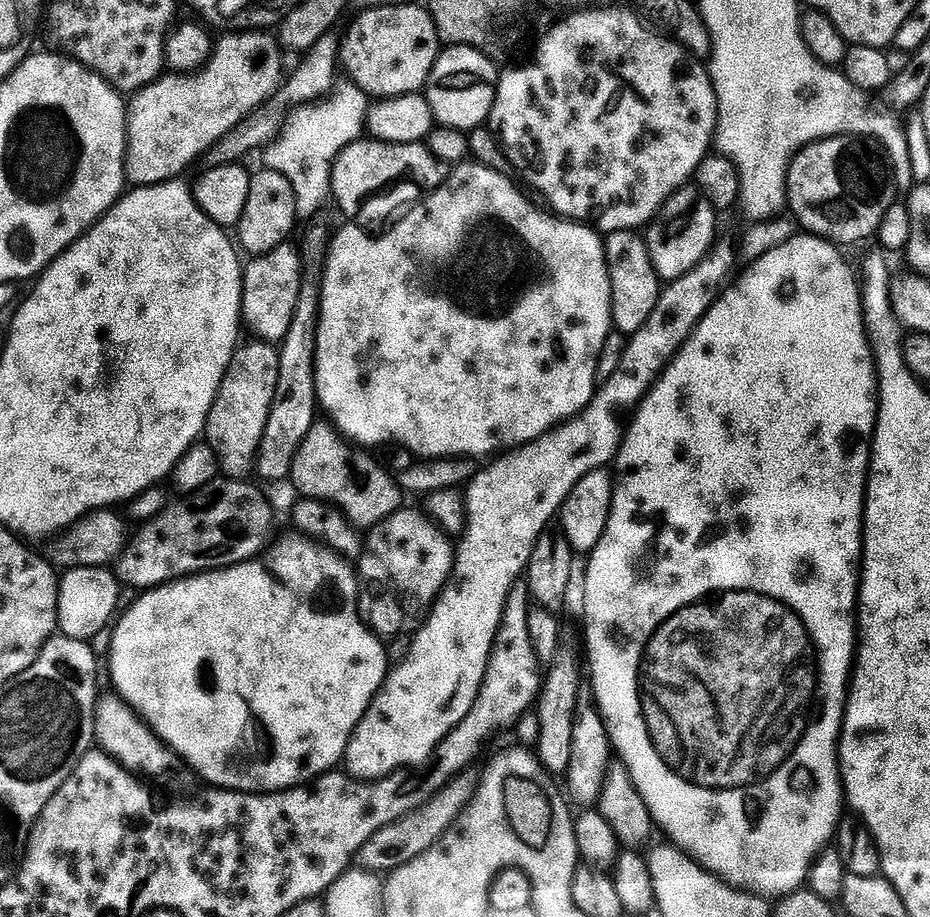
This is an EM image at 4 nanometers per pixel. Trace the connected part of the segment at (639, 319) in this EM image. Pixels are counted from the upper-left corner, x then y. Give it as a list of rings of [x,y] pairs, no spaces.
[[[639,231],[610,232],[604,240],[604,257],[612,287],[612,323],[615,331],[631,334],[646,326],[646,318],[654,314],[662,291],[660,275],[654,270],[648,253],[647,239]]]

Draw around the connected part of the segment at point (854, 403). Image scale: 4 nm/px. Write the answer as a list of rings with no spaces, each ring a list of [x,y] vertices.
[[[797,234],[797,235],[795,235],[795,236],[793,236],[793,237],[792,237],[792,239],[791,239],[791,240],[787,240],[787,242],[786,242],[786,243],[784,243],[784,244],[783,244],[783,245],[782,245],[782,246],[778,246],[778,247],[777,247],[777,248],[775,248],[775,249],[774,249],[774,250],[770,250],[770,251],[769,251],[769,252],[767,252],[767,253],[766,253],[766,254],[762,254],[762,258],[758,258],[758,259],[757,259],[757,260],[754,260],[754,261],[751,261],[751,263],[749,263],[749,264],[748,264],[748,265],[747,265],[747,267],[748,267],[748,269],[746,269],[746,270],[745,270],[745,272],[744,272],[744,273],[742,273],[742,274],[741,274],[741,276],[740,276],[740,277],[738,277],[738,278],[737,278],[737,280],[736,280],[736,285],[734,285],[734,286],[733,286],[733,288],[731,288],[731,286],[728,286],[728,287],[725,287],[725,288],[724,288],[724,289],[723,289],[723,291],[721,291],[721,292],[720,292],[720,293],[719,293],[719,296],[718,296],[718,298],[716,298],[716,299],[713,299],[713,301],[712,301],[712,303],[711,303],[711,305],[710,305],[710,307],[709,307],[709,309],[708,309],[708,312],[707,312],[707,313],[706,313],[706,314],[705,314],[705,315],[704,315],[704,317],[702,317],[702,318],[701,318],[701,320],[700,320],[700,323],[699,323],[699,324],[697,324],[697,326],[696,326],[696,329],[695,329],[695,330],[693,330],[693,332],[692,332],[692,336],[691,336],[691,337],[690,337],[690,338],[689,338],[689,339],[688,339],[688,341],[687,341],[687,342],[686,342],[686,343],[685,343],[685,344],[684,344],[684,347],[683,347],[683,348],[681,348],[681,349],[680,349],[680,351],[679,351],[679,352],[677,352],[677,354],[676,354],[676,357],[675,357],[675,358],[673,358],[673,359],[672,359],[672,362],[671,362],[671,364],[669,364],[669,365],[668,365],[668,367],[667,367],[667,368],[665,368],[665,370],[664,370],[664,374],[663,374],[663,376],[661,376],[661,377],[660,377],[660,379],[659,379],[659,380],[657,380],[657,381],[656,381],[656,383],[655,383],[655,384],[653,384],[653,385],[652,385],[652,388],[651,388],[651,390],[650,390],[650,391],[648,391],[648,394],[647,394],[647,396],[645,396],[645,397],[644,397],[644,399],[643,399],[643,400],[641,400],[641,401],[640,401],[640,406],[639,406],[639,408],[637,408],[637,409],[635,409],[635,412],[634,412],[634,415],[633,415],[633,416],[632,416],[632,417],[631,417],[631,420],[630,420],[630,423],[629,423],[629,424],[628,424],[628,425],[627,425],[627,428],[626,428],[626,431],[625,431],[625,433],[624,433],[624,443],[623,443],[623,444],[621,444],[621,446],[620,446],[620,452],[619,452],[619,454],[617,454],[617,455],[616,455],[616,458],[615,458],[615,461],[614,461],[614,484],[615,484],[615,488],[614,488],[614,491],[613,491],[613,494],[612,494],[612,513],[611,513],[611,514],[610,514],[610,518],[609,518],[609,519],[608,519],[608,525],[607,525],[607,526],[606,526],[606,530],[605,530],[605,531],[604,531],[604,533],[603,533],[603,534],[602,534],[602,538],[601,538],[601,539],[600,539],[600,545],[598,545],[598,546],[597,546],[597,547],[596,547],[596,548],[595,548],[595,550],[593,550],[593,552],[591,552],[591,553],[590,553],[590,555],[589,555],[589,556],[588,556],[588,557],[587,557],[587,560],[588,560],[588,573],[586,573],[586,574],[585,574],[585,576],[584,576],[584,636],[585,636],[585,638],[586,638],[586,639],[588,639],[588,664],[589,664],[589,666],[590,666],[590,667],[592,667],[592,685],[590,685],[590,691],[591,691],[591,693],[592,693],[592,695],[593,695],[593,697],[594,697],[594,703],[595,703],[595,705],[596,705],[596,707],[597,707],[597,708],[599,708],[599,710],[600,710],[600,716],[601,716],[601,718],[603,718],[603,719],[604,719],[604,725],[605,725],[605,727],[607,727],[607,728],[608,728],[608,739],[609,739],[609,741],[610,741],[610,748],[611,748],[611,751],[612,751],[612,752],[614,752],[614,751],[616,751],[616,752],[617,752],[617,754],[618,754],[618,755],[620,755],[620,760],[619,760],[619,763],[620,763],[620,764],[621,764],[621,765],[623,765],[623,767],[625,767],[625,768],[627,768],[627,770],[628,770],[628,777],[630,777],[630,778],[631,778],[631,780],[632,780],[632,784],[633,784],[633,786],[635,786],[635,787],[636,787],[636,789],[637,789],[637,790],[638,790],[638,794],[639,794],[639,795],[640,795],[640,797],[641,797],[641,798],[642,798],[642,802],[643,802],[643,803],[644,803],[644,805],[645,805],[645,806],[646,806],[646,807],[648,807],[648,813],[649,813],[649,815],[650,815],[650,816],[651,816],[651,823],[652,823],[652,824],[653,824],[653,825],[655,825],[655,827],[656,827],[656,828],[657,828],[657,829],[659,829],[659,830],[660,830],[660,828],[661,828],[661,830],[662,830],[662,831],[664,831],[664,832],[665,832],[665,834],[666,834],[666,835],[668,835],[668,836],[669,836],[669,838],[670,838],[670,839],[672,839],[672,840],[669,840],[669,841],[671,841],[671,843],[672,843],[672,844],[673,844],[673,845],[675,845],[675,847],[676,847],[676,848],[678,848],[678,849],[679,849],[679,850],[680,850],[680,851],[681,851],[681,852],[683,852],[683,853],[685,853],[685,854],[687,854],[687,855],[688,855],[688,856],[690,856],[690,857],[691,857],[691,858],[692,858],[692,859],[693,859],[693,860],[695,860],[695,861],[696,861],[696,863],[697,863],[697,864],[699,864],[699,865],[700,865],[700,867],[701,867],[701,868],[704,868],[704,869],[705,869],[705,871],[707,871],[707,872],[710,872],[710,873],[712,873],[712,875],[713,875],[713,876],[715,876],[715,877],[716,877],[716,879],[718,879],[718,880],[722,880],[722,881],[724,881],[724,883],[725,883],[725,884],[727,884],[727,885],[729,885],[729,886],[731,886],[731,887],[733,887],[733,888],[735,888],[735,889],[737,889],[737,890],[743,890],[743,891],[745,891],[745,892],[747,892],[747,893],[749,893],[749,894],[755,894],[755,895],[756,895],[756,896],[758,896],[758,897],[760,897],[760,898],[769,898],[769,897],[768,897],[768,896],[788,896],[788,895],[790,895],[790,894],[791,894],[791,892],[796,892],[796,891],[798,891],[798,890],[799,890],[799,888],[800,888],[800,887],[802,887],[802,886],[803,886],[803,884],[804,884],[804,887],[805,887],[805,884],[806,884],[806,881],[807,881],[807,880],[808,880],[808,879],[809,879],[809,876],[810,876],[810,873],[811,873],[811,871],[812,871],[812,868],[813,868],[813,865],[814,865],[814,864],[815,864],[815,863],[816,863],[816,861],[817,861],[817,859],[818,859],[818,857],[819,857],[819,855],[820,855],[820,853],[821,853],[821,852],[823,852],[823,851],[825,851],[825,849],[827,849],[827,848],[828,848],[828,847],[829,847],[829,844],[828,844],[828,839],[830,839],[830,838],[831,838],[831,836],[832,836],[832,835],[834,835],[834,834],[835,834],[835,832],[836,832],[836,823],[838,823],[838,822],[839,822],[839,820],[840,820],[840,800],[841,800],[841,804],[842,804],[842,773],[841,773],[841,771],[840,771],[840,757],[839,757],[839,755],[840,755],[840,745],[839,745],[839,743],[840,743],[840,733],[841,733],[841,732],[843,732],[843,730],[844,730],[844,713],[845,713],[845,711],[846,711],[846,705],[847,705],[847,702],[848,702],[848,693],[849,693],[849,691],[850,691],[850,677],[851,677],[851,675],[852,675],[852,673],[853,673],[853,671],[854,671],[854,657],[855,657],[855,655],[856,655],[856,653],[857,653],[857,651],[858,651],[858,565],[859,565],[859,564],[860,564],[860,563],[861,563],[861,560],[862,560],[862,537],[863,537],[863,535],[864,535],[864,501],[865,501],[865,499],[866,499],[866,485],[867,485],[867,483],[868,483],[868,473],[869,473],[869,471],[870,471],[870,461],[871,461],[871,458],[872,458],[872,441],[873,441],[873,439],[874,439],[874,437],[875,437],[875,434],[876,434],[876,414],[877,414],[877,411],[878,411],[878,364],[877,364],[877,361],[876,361],[876,360],[875,360],[875,359],[874,359],[874,348],[873,348],[873,345],[872,345],[872,344],[871,344],[871,343],[870,343],[870,341],[869,341],[869,339],[868,339],[868,334],[867,334],[867,331],[866,331],[866,323],[865,323],[865,320],[864,320],[864,306],[863,306],[863,303],[862,303],[862,284],[861,284],[861,281],[860,281],[860,284],[859,284],[859,282],[858,282],[858,281],[856,281],[856,276],[855,276],[855,274],[854,274],[854,273],[852,273],[852,268],[851,268],[851,266],[850,266],[850,265],[848,265],[848,264],[847,264],[847,262],[846,262],[846,261],[844,261],[844,256],[843,256],[843,254],[842,254],[842,253],[840,253],[840,252],[843,252],[843,251],[841,251],[841,249],[840,249],[840,248],[839,248],[839,247],[837,247],[837,245],[835,245],[835,244],[833,244],[833,243],[831,243],[831,242],[829,242],[829,241],[826,241],[826,240],[822,240],[822,239],[820,239],[820,237],[819,237],[819,236],[813,236],[813,235],[811,235],[811,234]]]

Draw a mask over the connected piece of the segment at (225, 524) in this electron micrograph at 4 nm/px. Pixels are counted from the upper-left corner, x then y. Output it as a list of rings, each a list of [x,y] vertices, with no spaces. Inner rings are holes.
[[[217,478],[201,492],[181,500],[184,500],[181,504],[169,503],[153,520],[143,521],[137,527],[140,529],[137,532],[135,530],[127,541],[127,547],[114,564],[114,572],[121,585],[128,587],[129,584],[132,588],[140,588],[139,590],[151,590],[189,576],[199,576],[202,572],[219,572],[221,568],[232,568],[245,560],[257,559],[265,551],[269,543],[268,535],[272,532],[272,508],[252,482]]]

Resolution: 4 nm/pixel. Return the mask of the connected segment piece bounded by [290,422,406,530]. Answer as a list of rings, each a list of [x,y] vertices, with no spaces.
[[[317,422],[306,434],[292,463],[291,483],[296,483],[301,497],[325,501],[339,508],[357,529],[371,530],[390,514],[401,511],[405,493],[395,475],[391,476],[374,457],[364,453],[367,451],[357,450],[328,424]]]

